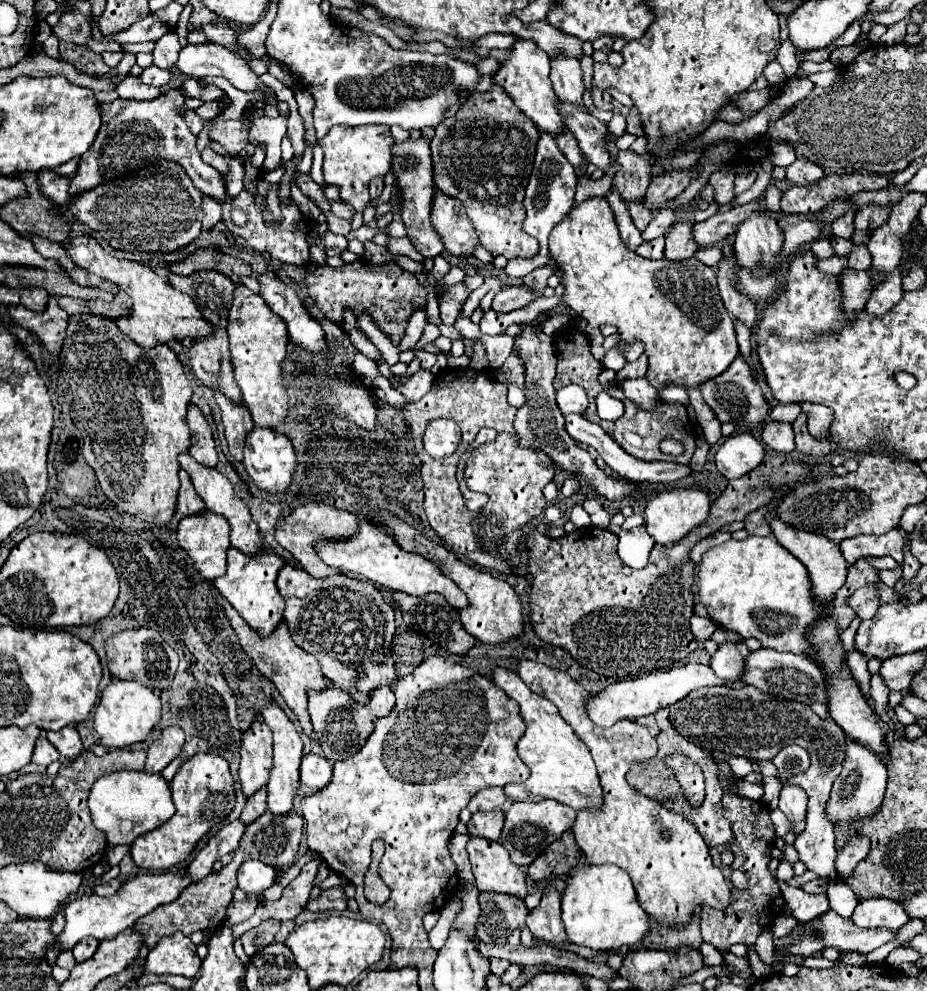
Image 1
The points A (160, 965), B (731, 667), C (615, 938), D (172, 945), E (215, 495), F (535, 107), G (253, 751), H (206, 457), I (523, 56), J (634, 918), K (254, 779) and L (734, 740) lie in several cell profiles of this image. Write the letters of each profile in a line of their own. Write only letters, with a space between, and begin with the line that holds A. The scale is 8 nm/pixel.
A D
B
C J
E
F I
G K
H
L

